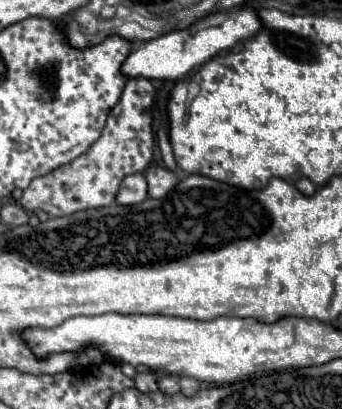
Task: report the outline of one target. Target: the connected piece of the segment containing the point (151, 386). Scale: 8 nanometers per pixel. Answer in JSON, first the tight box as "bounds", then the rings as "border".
{"bounds":[136,370,158,392],"border":[[[148,370],[144,374],[136,374],[136,388],[142,392],[154,392],[158,390],[158,374],[154,370]]]}

